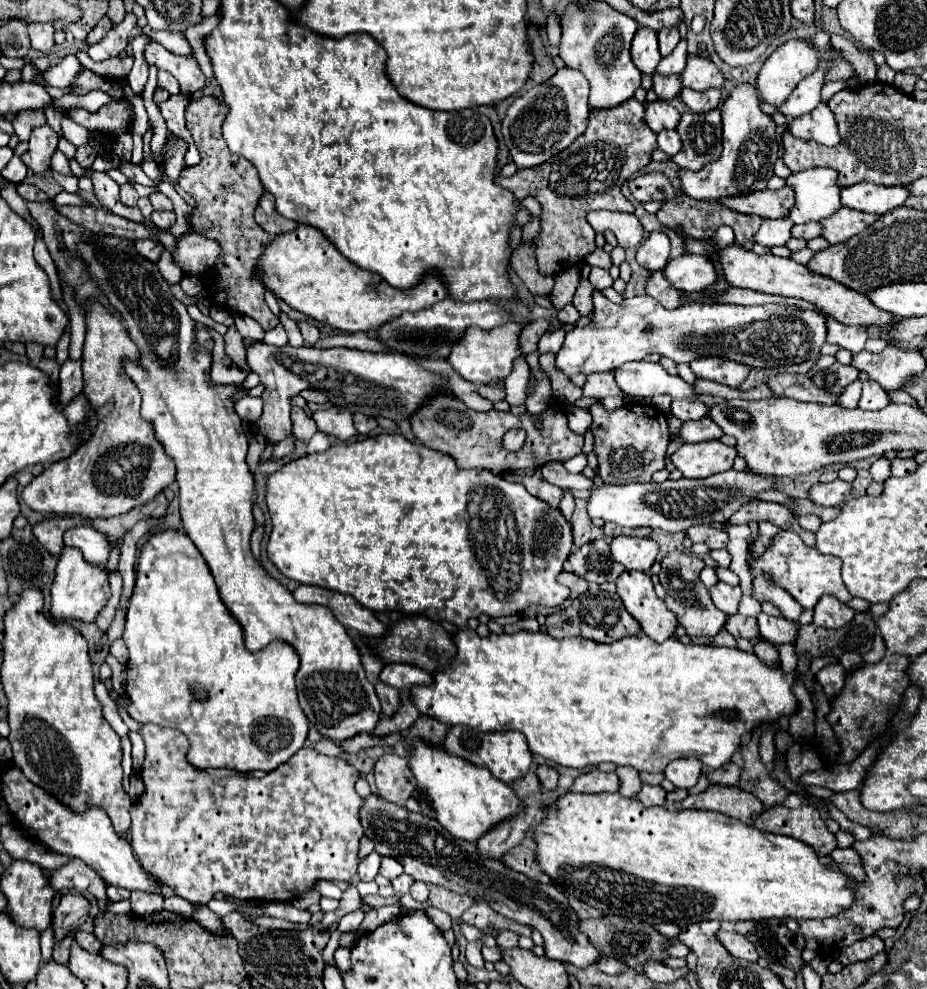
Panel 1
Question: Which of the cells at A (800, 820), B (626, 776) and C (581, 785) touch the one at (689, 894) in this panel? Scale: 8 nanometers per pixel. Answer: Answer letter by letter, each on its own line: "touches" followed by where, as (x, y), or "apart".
A: touches (791, 837)
B: touches (625, 796)
C: touches (592, 793)

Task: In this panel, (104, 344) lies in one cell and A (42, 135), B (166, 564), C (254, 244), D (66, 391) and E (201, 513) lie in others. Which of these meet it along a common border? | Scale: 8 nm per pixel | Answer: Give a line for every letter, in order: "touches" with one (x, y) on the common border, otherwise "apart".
A: apart
B: apart
C: apart
D: touches (82, 375)
E: touches (140, 395)

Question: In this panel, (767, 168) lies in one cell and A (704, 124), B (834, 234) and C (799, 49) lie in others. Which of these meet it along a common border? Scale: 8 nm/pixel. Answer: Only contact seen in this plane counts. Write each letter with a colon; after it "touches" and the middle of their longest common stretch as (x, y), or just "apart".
A: touches (721, 150)
B: apart
C: touches (763, 100)

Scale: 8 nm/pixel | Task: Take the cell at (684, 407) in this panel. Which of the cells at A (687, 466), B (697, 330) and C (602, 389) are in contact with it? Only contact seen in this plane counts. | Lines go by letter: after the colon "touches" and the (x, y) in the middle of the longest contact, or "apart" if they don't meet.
A: apart
B: apart
C: apart

